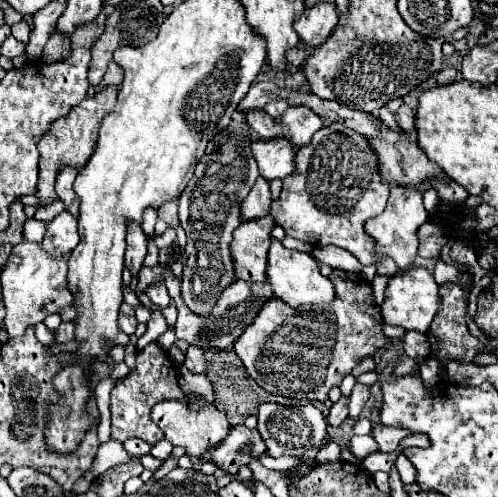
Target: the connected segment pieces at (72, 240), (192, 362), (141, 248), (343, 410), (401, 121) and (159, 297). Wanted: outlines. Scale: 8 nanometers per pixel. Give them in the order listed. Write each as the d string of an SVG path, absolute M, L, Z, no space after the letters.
M61 212L47 226L47 234L43 238L43 250L47 250L51 256L61 258L63 254L71 252L77 244L79 244L77 218L73 218L69 212Z
M189 346L185 354L185 368L193 374L203 374L207 372L207 360L203 358L203 350L197 346Z
M135 222L127 224L127 250L125 250L125 266L129 268L131 276L137 278L141 266L143 266L143 258L147 254L147 236L143 234L141 226Z
M339 398L339 402L335 402L335 404L331 406L329 416L327 416L329 426L337 428L337 426L341 426L341 422L347 418L347 402L349 402L349 398Z
M403 104L397 110L395 118L397 118L397 124L399 124L401 130L405 130L405 132L413 132L415 130L415 114L413 114L413 110L407 104Z
M155 282L155 286L149 286L145 290L145 294L155 306L159 306L159 308L167 308L169 306L169 294L167 294L167 288L165 288L163 282Z

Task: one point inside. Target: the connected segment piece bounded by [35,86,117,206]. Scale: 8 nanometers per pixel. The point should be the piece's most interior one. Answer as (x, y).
(70, 141)

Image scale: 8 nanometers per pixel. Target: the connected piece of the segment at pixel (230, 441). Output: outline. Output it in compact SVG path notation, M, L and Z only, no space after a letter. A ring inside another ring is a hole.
M245 424L231 426L231 434L207 452L207 460L229 474L237 474L239 466L247 466L253 458L265 452L265 442L257 430L249 430Z

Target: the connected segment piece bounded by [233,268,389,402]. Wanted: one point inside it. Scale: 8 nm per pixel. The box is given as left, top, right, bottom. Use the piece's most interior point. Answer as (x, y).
(301, 354)

